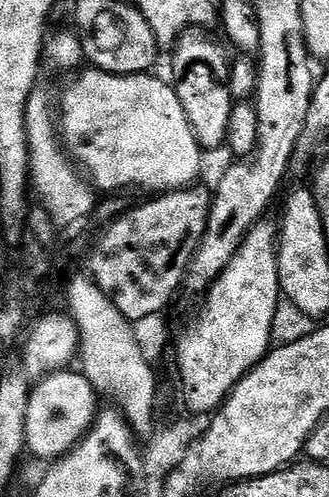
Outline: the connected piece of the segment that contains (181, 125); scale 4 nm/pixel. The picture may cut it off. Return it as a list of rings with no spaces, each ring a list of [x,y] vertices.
[[[97,68],[89,69],[83,69],[75,82],[67,84],[66,91],[58,98],[56,115],[57,141],[82,170],[86,169],[85,177],[99,191],[130,190],[135,186],[138,190],[169,192],[195,185],[202,170],[204,151],[188,124],[188,116],[184,116],[184,108],[180,108],[173,85],[153,78],[155,75],[150,72],[117,75]]]

